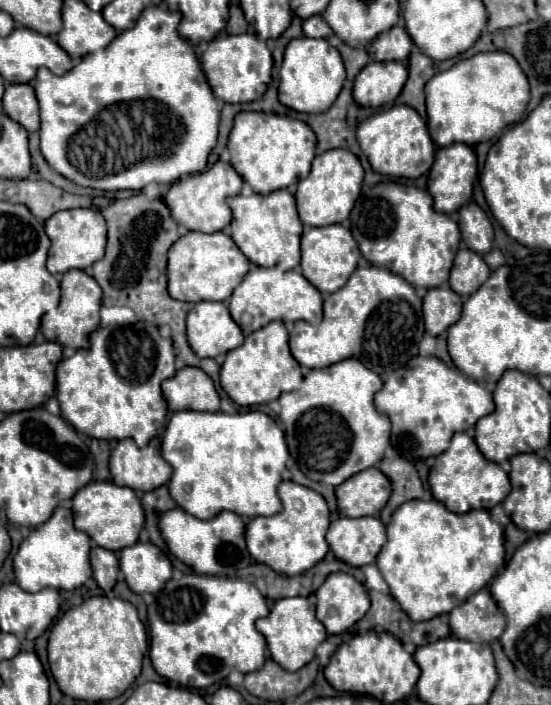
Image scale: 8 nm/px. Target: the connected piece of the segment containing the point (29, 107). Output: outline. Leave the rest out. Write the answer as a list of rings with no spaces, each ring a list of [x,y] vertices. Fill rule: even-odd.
[[[10,84],[4,94],[4,112],[22,124],[28,132],[40,128],[38,100],[30,84]]]

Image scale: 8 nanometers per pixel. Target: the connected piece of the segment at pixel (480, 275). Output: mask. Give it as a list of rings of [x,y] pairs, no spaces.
[[[460,248],[450,272],[450,286],[460,296],[474,294],[490,276],[488,264],[470,248]]]

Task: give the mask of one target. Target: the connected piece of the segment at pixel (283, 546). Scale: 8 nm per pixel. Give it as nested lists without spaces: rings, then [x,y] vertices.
[[[290,480],[278,486],[278,496],[284,510],[276,516],[258,516],[250,520],[246,524],[246,544],[256,562],[268,564],[278,574],[298,576],[326,556],[328,542],[324,536],[330,524],[330,512],[326,500],[318,492]]]

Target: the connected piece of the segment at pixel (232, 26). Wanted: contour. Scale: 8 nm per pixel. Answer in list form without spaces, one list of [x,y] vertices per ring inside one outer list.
[[[230,6],[230,20],[226,24],[228,34],[244,34],[248,30],[248,22],[240,10],[240,6]]]

